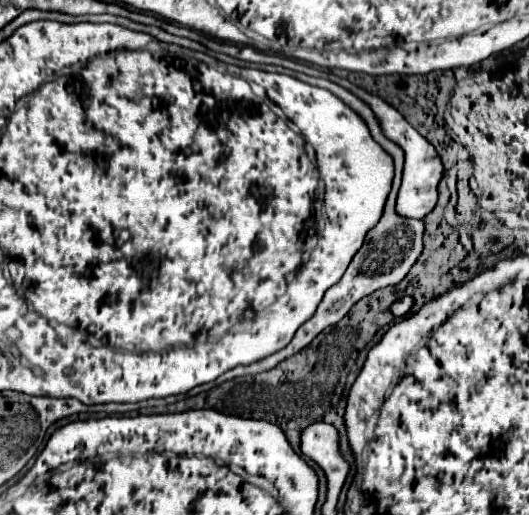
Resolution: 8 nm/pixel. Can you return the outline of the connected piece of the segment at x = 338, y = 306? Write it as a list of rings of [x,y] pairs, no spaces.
[[[122,17],[122,21],[118,21],[118,25],[120,25],[120,27],[126,27],[126,29],[132,29],[132,31],[148,33],[148,35],[152,35],[154,39],[164,41],[164,43],[174,43],[174,45],[206,53],[226,64],[233,64],[240,67],[255,67],[267,72],[287,74],[301,81],[306,81],[306,83],[310,83],[310,85],[316,85],[316,87],[328,89],[332,95],[336,95],[336,97],[342,99],[348,107],[352,107],[352,109],[362,117],[362,121],[366,121],[372,139],[376,139],[376,141],[384,147],[384,151],[386,151],[388,155],[392,155],[392,159],[394,159],[394,181],[392,181],[392,191],[390,191],[390,195],[388,195],[388,199],[386,199],[386,205],[384,205],[382,219],[376,223],[376,227],[372,227],[372,229],[366,233],[366,241],[364,241],[364,245],[362,245],[360,251],[354,255],[350,267],[346,269],[346,273],[342,275],[342,279],[338,281],[338,285],[334,285],[334,289],[330,289],[330,291],[326,293],[326,297],[320,301],[316,313],[314,313],[314,315],[312,315],[312,317],[310,317],[310,319],[308,319],[308,321],[306,321],[306,323],[296,331],[294,339],[292,339],[284,349],[280,349],[280,351],[276,351],[276,353],[272,353],[272,355],[268,355],[268,357],[264,357],[264,359],[260,359],[260,361],[256,361],[256,363],[252,363],[252,365],[240,365],[240,367],[234,367],[234,369],[226,371],[218,381],[234,379],[234,377],[240,377],[240,375],[254,375],[254,373],[262,373],[262,371],[268,371],[268,369],[276,367],[276,365],[278,365],[280,361],[284,361],[286,357],[292,357],[294,353],[298,353],[300,349],[304,349],[304,347],[306,347],[306,345],[308,345],[308,343],[310,343],[310,341],[312,341],[312,339],[314,339],[322,329],[326,329],[328,325],[338,323],[338,321],[340,321],[340,319],[350,311],[350,307],[352,307],[354,303],[358,303],[358,299],[362,299],[362,297],[366,297],[366,295],[370,295],[370,293],[374,293],[376,289],[382,289],[382,287],[386,287],[386,285],[396,285],[398,281],[402,281],[402,279],[406,277],[406,273],[410,271],[410,267],[412,267],[412,265],[416,263],[416,259],[420,257],[420,251],[422,251],[422,237],[424,237],[424,223],[422,223],[422,221],[404,219],[404,217],[398,217],[398,215],[394,213],[394,201],[396,201],[398,185],[400,185],[400,179],[402,179],[402,149],[398,149],[392,141],[386,141],[386,137],[382,137],[382,131],[378,129],[378,121],[374,121],[374,113],[370,113],[370,109],[366,109],[366,105],[362,105],[362,101],[358,101],[358,97],[350,97],[350,93],[346,93],[346,89],[342,89],[340,85],[334,85],[332,81],[326,81],[326,79],[308,77],[308,75],[304,73],[286,69],[281,66],[245,62],[223,53],[214,52],[207,47],[204,47],[204,45],[184,37],[179,37],[178,43],[178,37],[168,35],[166,31],[160,31],[158,27],[148,27],[148,25],[132,23],[130,19],[124,19],[124,17]]]

